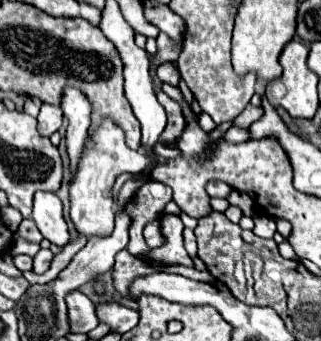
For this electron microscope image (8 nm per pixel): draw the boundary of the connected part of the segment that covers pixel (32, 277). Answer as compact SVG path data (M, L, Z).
M77 233L77 238L73 242L69 243L60 253L54 255L52 265L50 265L50 269L48 269L46 273L36 275L34 271L26 271L24 277L26 277L28 281L32 281L32 283L36 281L36 283L40 283L40 285L42 285L42 283L50 283L50 281L70 263L74 255L85 246L87 241L88 239L85 236Z

